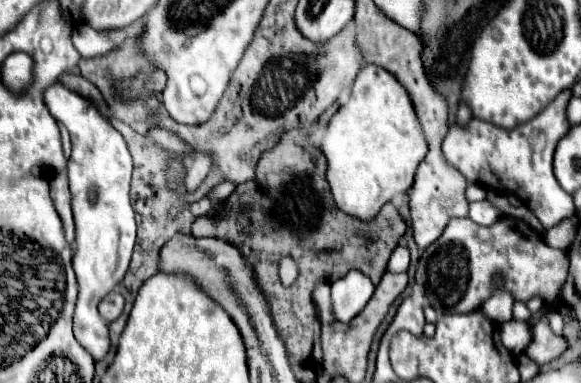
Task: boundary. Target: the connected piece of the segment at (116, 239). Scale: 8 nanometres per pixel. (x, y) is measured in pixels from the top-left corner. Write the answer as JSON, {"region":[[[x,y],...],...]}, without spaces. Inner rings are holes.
{"region":[[[54,83],[44,93],[44,101],[52,117],[68,129],[72,141],[72,155],[68,159],[72,213],[76,223],[76,253],[72,263],[80,285],[74,313],[74,337],[94,361],[100,361],[110,349],[110,337],[106,323],[98,315],[98,303],[122,281],[136,241],[136,219],[130,203],[132,157],[122,135],[90,101],[60,83]]]}

